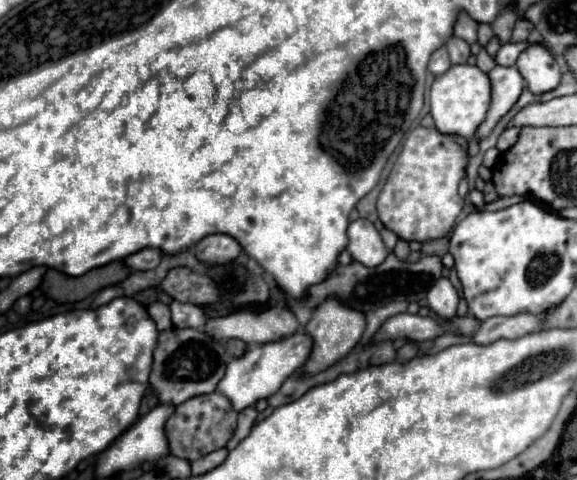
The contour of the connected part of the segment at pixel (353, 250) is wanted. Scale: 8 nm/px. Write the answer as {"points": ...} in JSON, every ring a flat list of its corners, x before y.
{"points":[[355,220,347,228,349,244,347,250,355,262,363,262,363,266,379,266,383,258,387,258,389,250,385,248,377,228,369,220]]}

